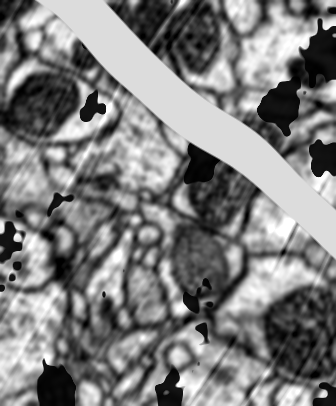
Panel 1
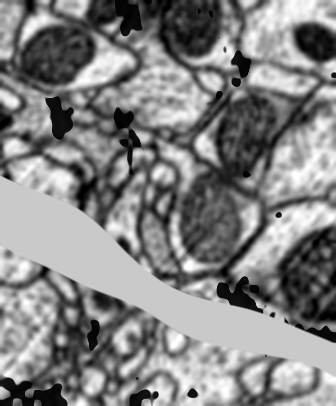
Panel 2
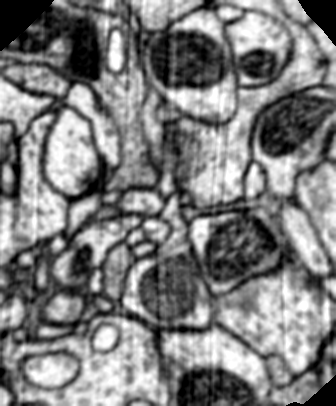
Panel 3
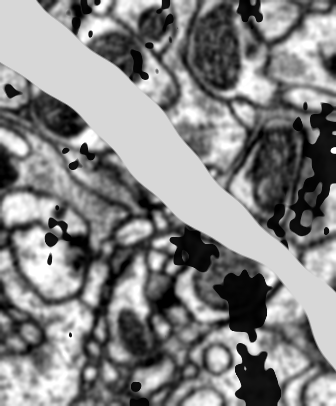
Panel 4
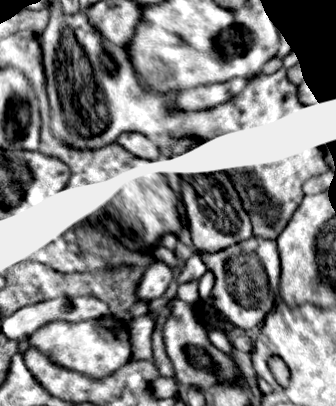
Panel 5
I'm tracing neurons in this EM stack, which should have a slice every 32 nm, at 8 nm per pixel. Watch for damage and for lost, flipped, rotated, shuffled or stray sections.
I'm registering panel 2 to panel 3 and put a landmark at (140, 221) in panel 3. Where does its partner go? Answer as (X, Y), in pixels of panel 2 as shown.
(146, 176)

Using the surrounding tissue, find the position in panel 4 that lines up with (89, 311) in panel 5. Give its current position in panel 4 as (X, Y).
(73, 225)

